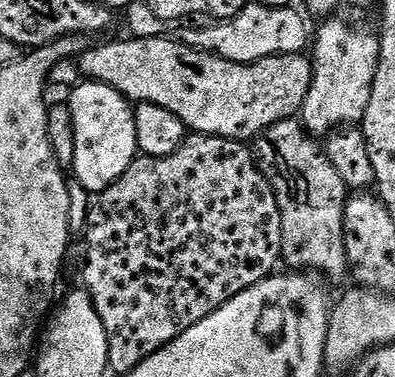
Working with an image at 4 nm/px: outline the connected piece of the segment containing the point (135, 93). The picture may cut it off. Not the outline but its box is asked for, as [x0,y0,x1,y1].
[78,34,312,141]

